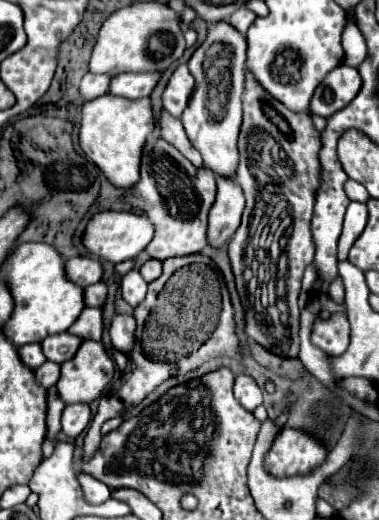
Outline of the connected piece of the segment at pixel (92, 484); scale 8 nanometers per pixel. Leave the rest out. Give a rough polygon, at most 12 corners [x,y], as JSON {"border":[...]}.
{"border":[[79,474],[87,502],[101,504],[111,496],[99,480]]}

